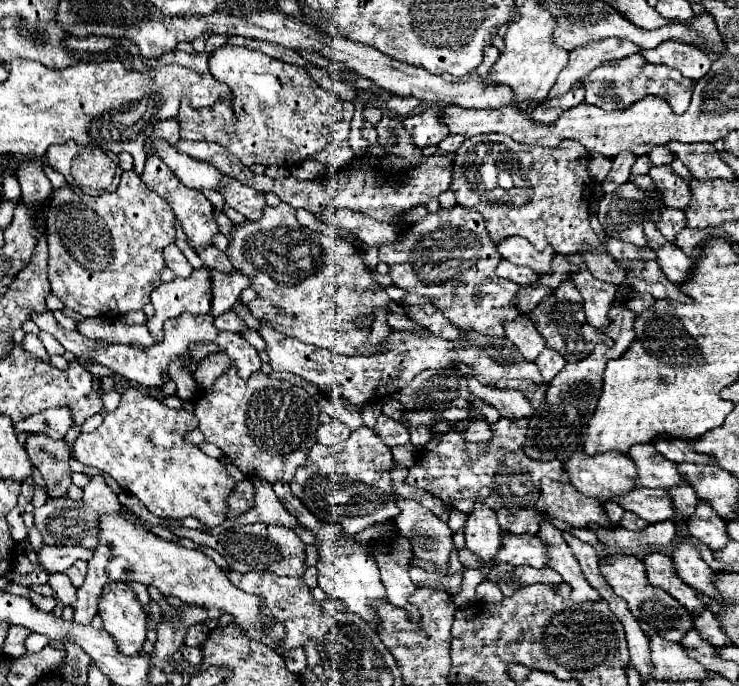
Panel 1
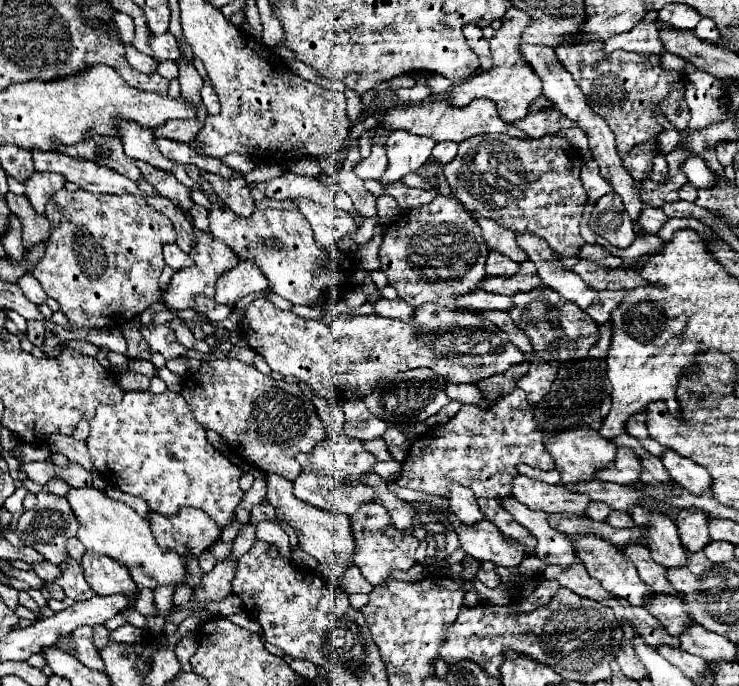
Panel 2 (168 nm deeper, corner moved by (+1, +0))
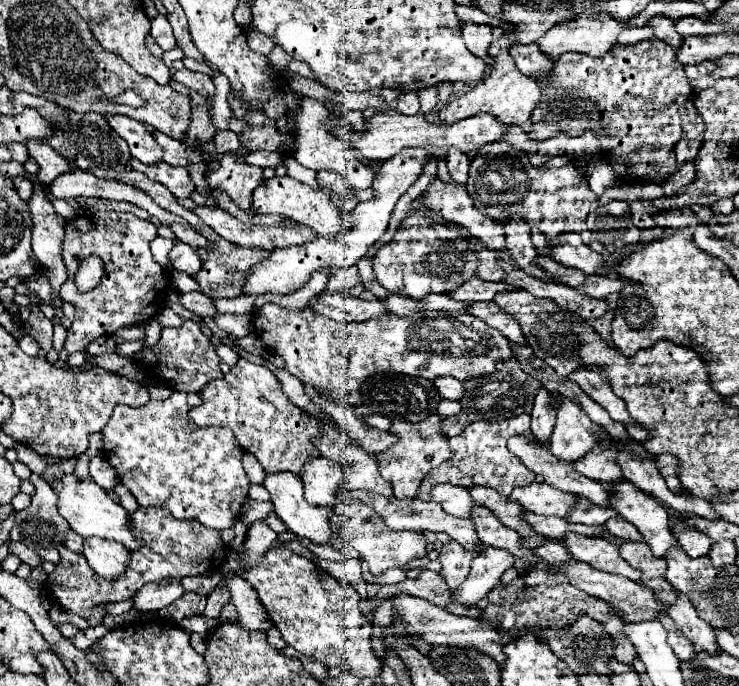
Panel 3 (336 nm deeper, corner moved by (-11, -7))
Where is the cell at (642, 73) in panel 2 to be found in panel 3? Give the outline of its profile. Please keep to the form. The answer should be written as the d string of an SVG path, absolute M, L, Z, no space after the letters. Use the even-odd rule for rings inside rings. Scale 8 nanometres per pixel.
M652 39L652 41L640 41L640 43L636 43L636 45L616 45L608 55L604 55L604 57L600 57L600 59L594 59L594 57L588 57L588 55L580 55L580 53L568 53L568 55L562 55L558 61L556 61L556 65L554 65L554 73L552 73L552 77L550 79L538 79L538 83L540 83L540 87L542 87L542 91L544 91L544 95L542 95L542 101L540 101L540 107L536 107L536 111L532 113L532 133L528 133L532 139L548 139L548 137L554 137L554 135L558 135L560 131L564 131L564 133L582 133L582 131L594 131L600 139L604 139L602 135L600 135L600 131L604 129L604 133L606 135L610 135L610 145L608 145L608 149L604 149L604 157L610 161L610 165L614 167L614 171L618 173L618 175L622 175L622 177L634 177L634 179L646 179L646 177L650 177L650 179L666 179L670 173L672 173L672 165L674 165L674 145L680 141L680 139L696 139L696 137L700 137L702 133L704 133L704 121L700 119L700 115L698 115L698 111L696 111L696 107L694 107L694 89L690 87L690 83L688 83L688 77L686 77L686 73L684 73L684 67L676 61L676 57L674 57L674 49L668 45L668 43L664 43L664 41L660 41L660 39Z

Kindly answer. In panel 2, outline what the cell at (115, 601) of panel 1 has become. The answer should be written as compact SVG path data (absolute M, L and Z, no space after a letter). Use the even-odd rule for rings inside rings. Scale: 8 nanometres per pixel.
M86 550L82 556L82 568L86 582L96 590L96 594L106 596L106 594L124 592L134 598L138 590L134 580L130 578L128 568L124 568L124 564L120 564L110 556Z

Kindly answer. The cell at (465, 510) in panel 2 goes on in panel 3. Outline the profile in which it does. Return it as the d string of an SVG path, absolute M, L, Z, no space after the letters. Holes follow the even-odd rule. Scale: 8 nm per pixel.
M436 485L432 489L432 501L440 503L446 513L462 519L468 519L472 515L472 507L476 505L472 503L472 497L468 495L468 491L456 485Z

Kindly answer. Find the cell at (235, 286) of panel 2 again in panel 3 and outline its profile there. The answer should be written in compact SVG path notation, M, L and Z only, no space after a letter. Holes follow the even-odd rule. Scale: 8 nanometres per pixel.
M406 147L404 151L398 151L392 159L384 161L382 167L378 169L376 183L372 185L374 197L372 201L358 203L354 211L350 211L344 221L342 221L342 231L336 237L322 237L318 235L314 241L300 245L300 247L282 247L282 249L272 249L268 259L262 263L256 263L256 267L250 269L250 275L242 287L244 295L262 295L262 293L278 293L278 295L288 295L296 289L300 289L314 271L334 267L352 267L360 257L372 249L372 245L384 235L390 215L394 211L396 201L400 195L406 193L410 185L418 181L418 177L424 171L424 165L428 163L428 155L420 147Z

